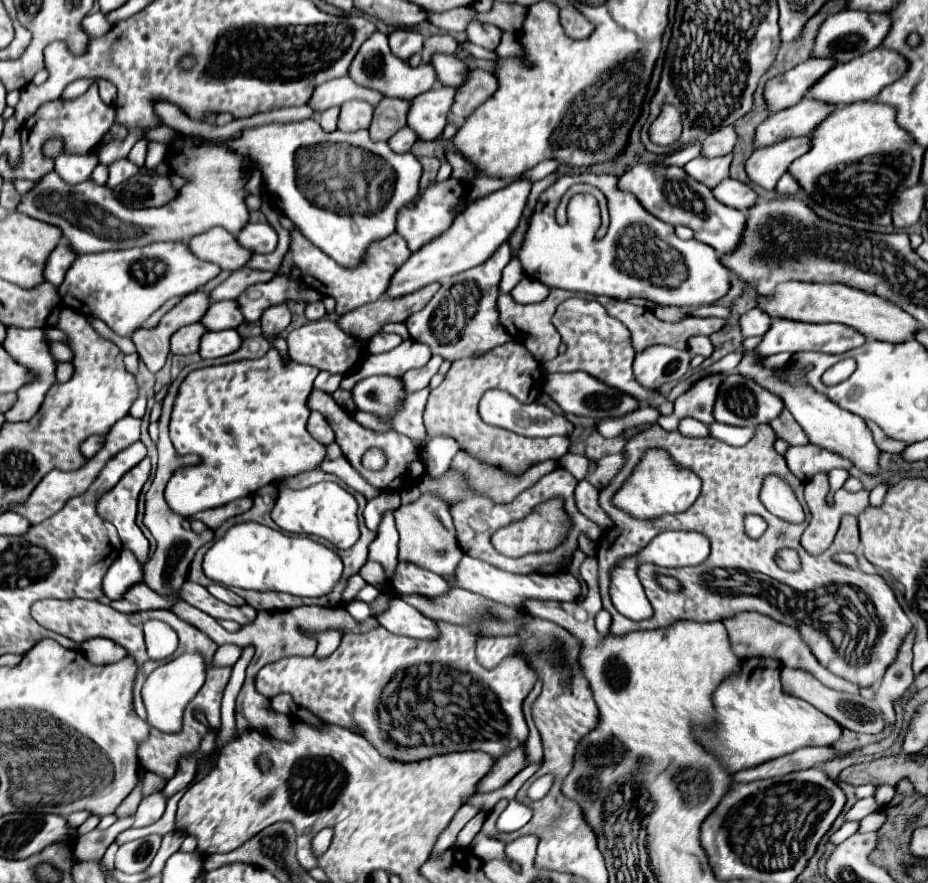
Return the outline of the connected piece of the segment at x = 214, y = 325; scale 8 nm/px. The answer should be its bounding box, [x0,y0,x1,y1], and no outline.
[201,300,243,330]

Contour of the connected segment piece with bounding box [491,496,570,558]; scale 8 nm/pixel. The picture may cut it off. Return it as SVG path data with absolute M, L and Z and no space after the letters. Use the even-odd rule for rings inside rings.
M556 496L540 504L540 507L535 507L533 514L527 516L527 520L521 520L521 522L517 522L517 524L511 524L511 526L505 526L505 528L497 530L497 532L491 536L491 544L493 544L503 556L519 558L519 556L525 556L525 554L554 550L563 542L569 528L570 522L563 508L563 500Z

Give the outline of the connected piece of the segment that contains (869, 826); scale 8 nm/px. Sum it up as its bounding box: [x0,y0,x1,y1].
[859,812,885,832]

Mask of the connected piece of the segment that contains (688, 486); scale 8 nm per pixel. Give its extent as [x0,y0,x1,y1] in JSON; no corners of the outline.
[611,448,701,520]

